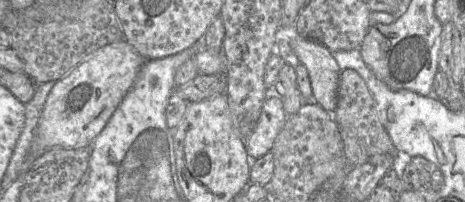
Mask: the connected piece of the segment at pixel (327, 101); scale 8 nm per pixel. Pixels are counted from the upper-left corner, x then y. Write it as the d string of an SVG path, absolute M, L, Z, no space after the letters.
M296 34L286 37L300 63L307 68L313 92L312 101L332 114L337 107L341 72L333 53L325 46Z

